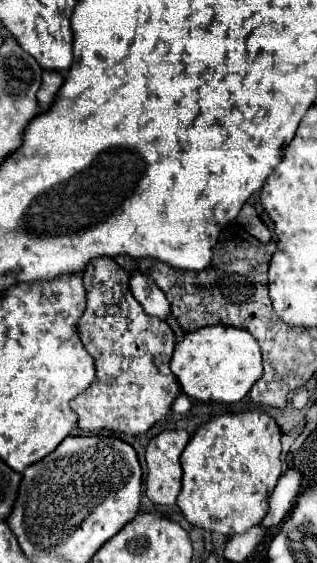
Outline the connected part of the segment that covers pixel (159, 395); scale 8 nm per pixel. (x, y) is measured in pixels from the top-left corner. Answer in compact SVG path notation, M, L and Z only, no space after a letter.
M114 258L92 260L84 272L84 288L86 310L76 332L94 358L96 378L86 392L70 402L70 408L78 414L78 428L86 434L100 430L144 434L168 414L170 404L180 394L170 370L176 336L168 322L144 312L128 288L128 272Z

